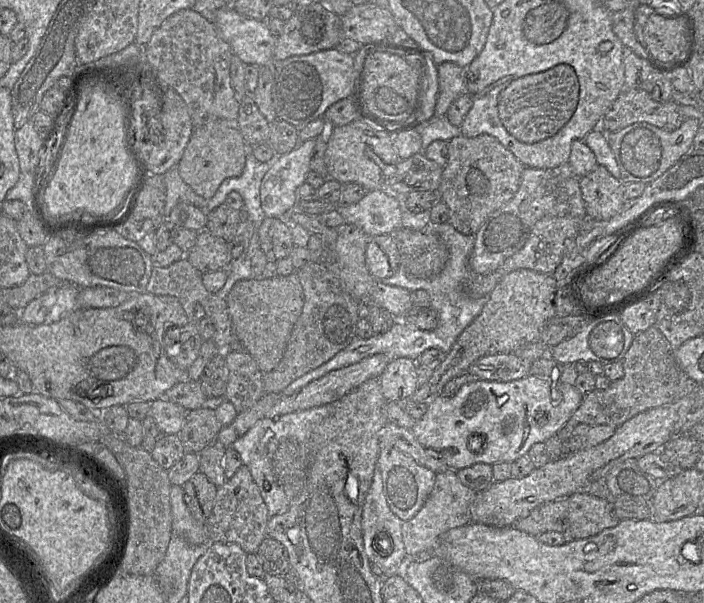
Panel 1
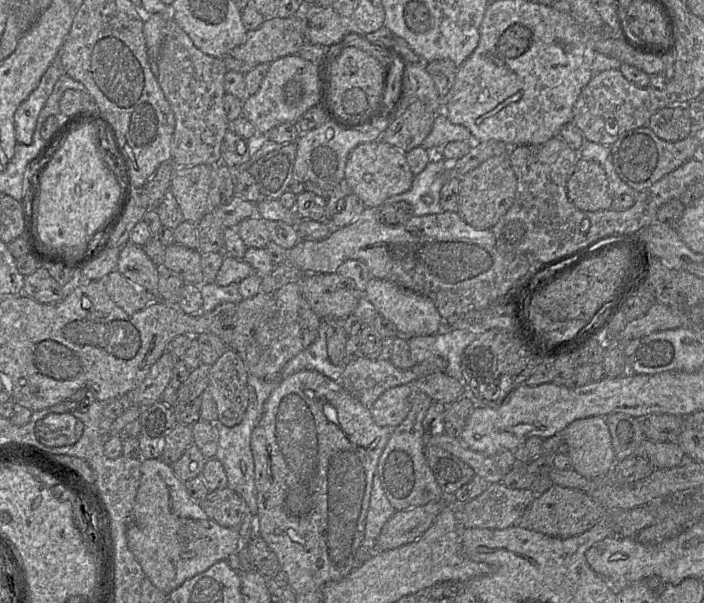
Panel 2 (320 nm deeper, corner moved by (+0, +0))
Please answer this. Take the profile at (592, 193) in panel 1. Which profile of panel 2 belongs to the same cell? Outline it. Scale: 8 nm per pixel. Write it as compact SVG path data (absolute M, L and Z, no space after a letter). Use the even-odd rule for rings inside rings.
M582 158L576 163L566 190L569 201L585 212L608 210L614 198L602 166Z

